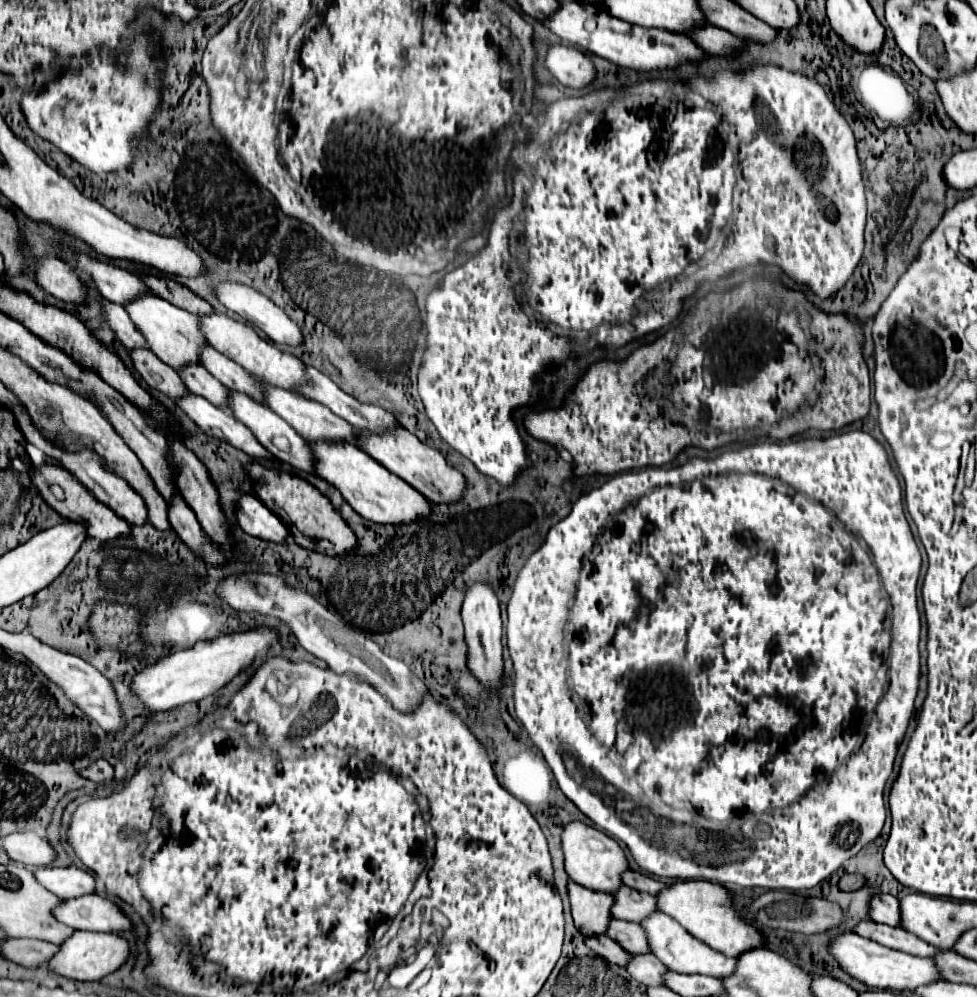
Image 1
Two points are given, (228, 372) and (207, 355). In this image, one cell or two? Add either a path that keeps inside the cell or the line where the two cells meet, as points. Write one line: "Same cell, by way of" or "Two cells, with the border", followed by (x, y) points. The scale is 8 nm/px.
Same cell, by way of (219, 364)

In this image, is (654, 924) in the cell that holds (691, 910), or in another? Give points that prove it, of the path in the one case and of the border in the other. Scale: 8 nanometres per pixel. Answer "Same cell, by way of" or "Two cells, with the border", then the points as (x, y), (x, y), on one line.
Two cells, with the border (657, 910), (675, 919), (677, 923), (681, 924), (681, 927), (685, 928), (685, 931), (693, 934), (697, 939), (700, 939), (705, 945), (709, 946)

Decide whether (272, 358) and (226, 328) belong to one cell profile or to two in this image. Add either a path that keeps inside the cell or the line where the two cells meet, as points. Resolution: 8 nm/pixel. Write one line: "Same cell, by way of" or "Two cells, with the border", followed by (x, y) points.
Same cell, by way of (248, 351)

